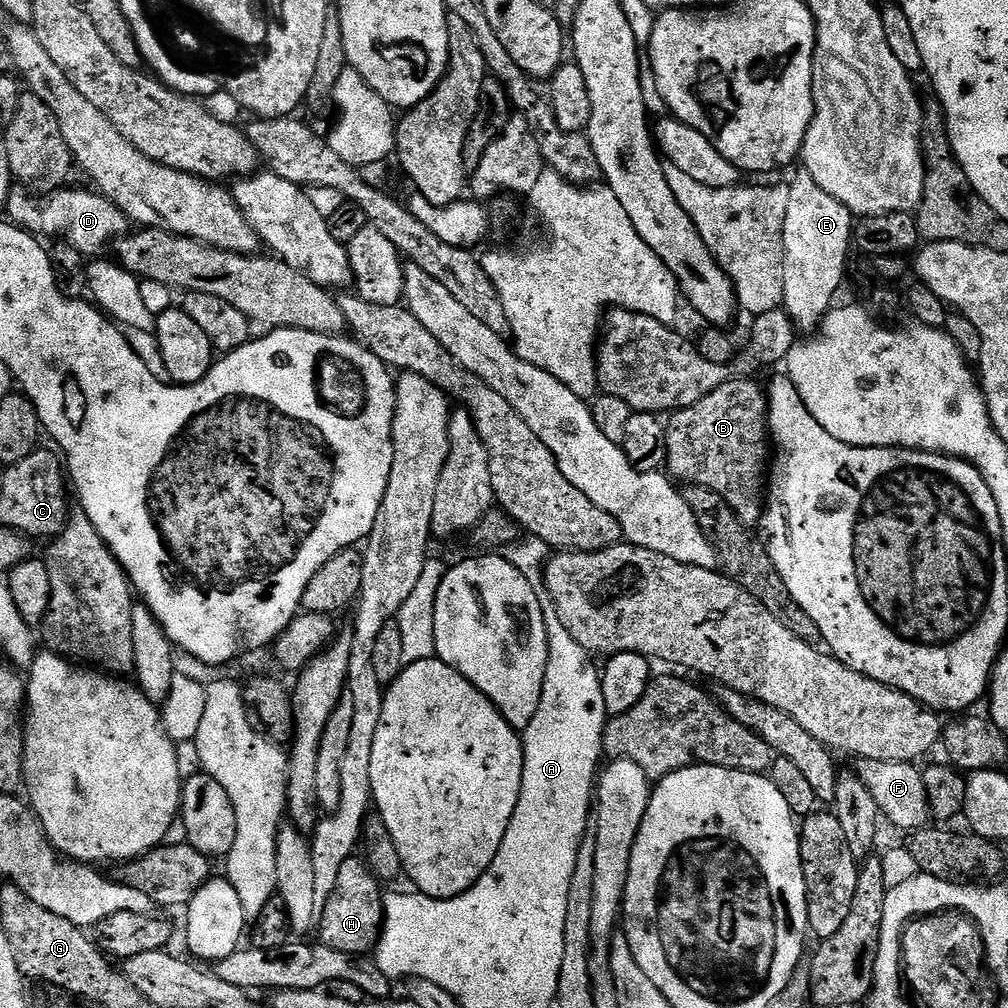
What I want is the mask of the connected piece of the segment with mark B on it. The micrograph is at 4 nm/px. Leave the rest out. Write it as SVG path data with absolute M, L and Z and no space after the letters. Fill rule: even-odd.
M733 378L726 381L722 386L718 386L713 393L707 394L700 402L695 402L692 406L686 406L684 409L678 409L667 417L666 427L668 433L666 434L666 450L668 451L668 458L666 461L666 468L669 473L677 481L685 480L685 485L691 486L697 484L706 490L714 490L714 494L718 494L730 506L730 510L734 510L734 514L743 524L749 526L759 525L760 518L764 514L766 507L766 469L770 464L770 433L768 430L768 398L763 387L756 385L757 381L752 378Z

